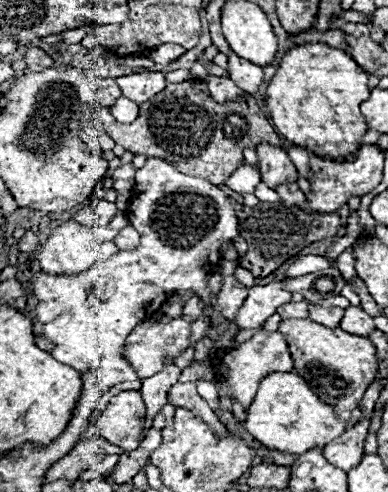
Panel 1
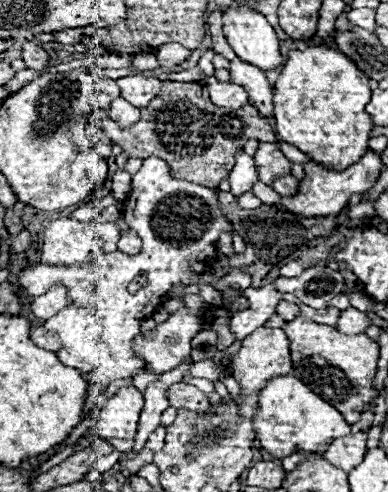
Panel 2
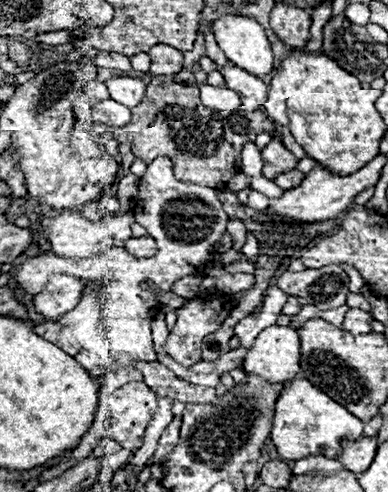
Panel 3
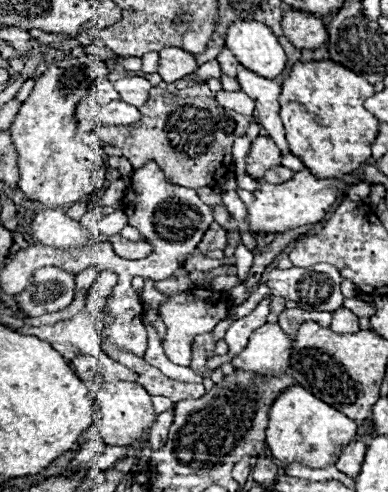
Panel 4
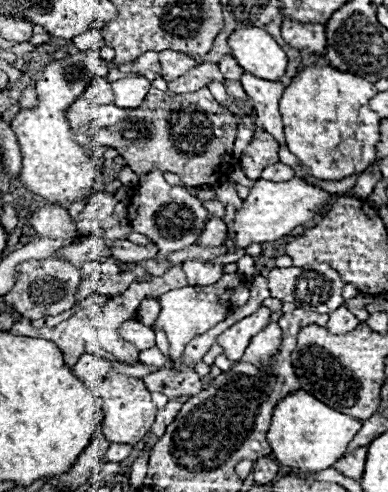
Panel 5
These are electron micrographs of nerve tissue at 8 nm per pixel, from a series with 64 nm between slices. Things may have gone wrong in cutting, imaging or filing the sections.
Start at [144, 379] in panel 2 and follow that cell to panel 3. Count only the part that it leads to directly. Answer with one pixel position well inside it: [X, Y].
[161, 381]

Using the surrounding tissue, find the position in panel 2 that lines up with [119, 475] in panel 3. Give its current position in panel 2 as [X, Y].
[109, 475]

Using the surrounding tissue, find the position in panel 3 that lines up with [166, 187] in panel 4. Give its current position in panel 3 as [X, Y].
[176, 187]

